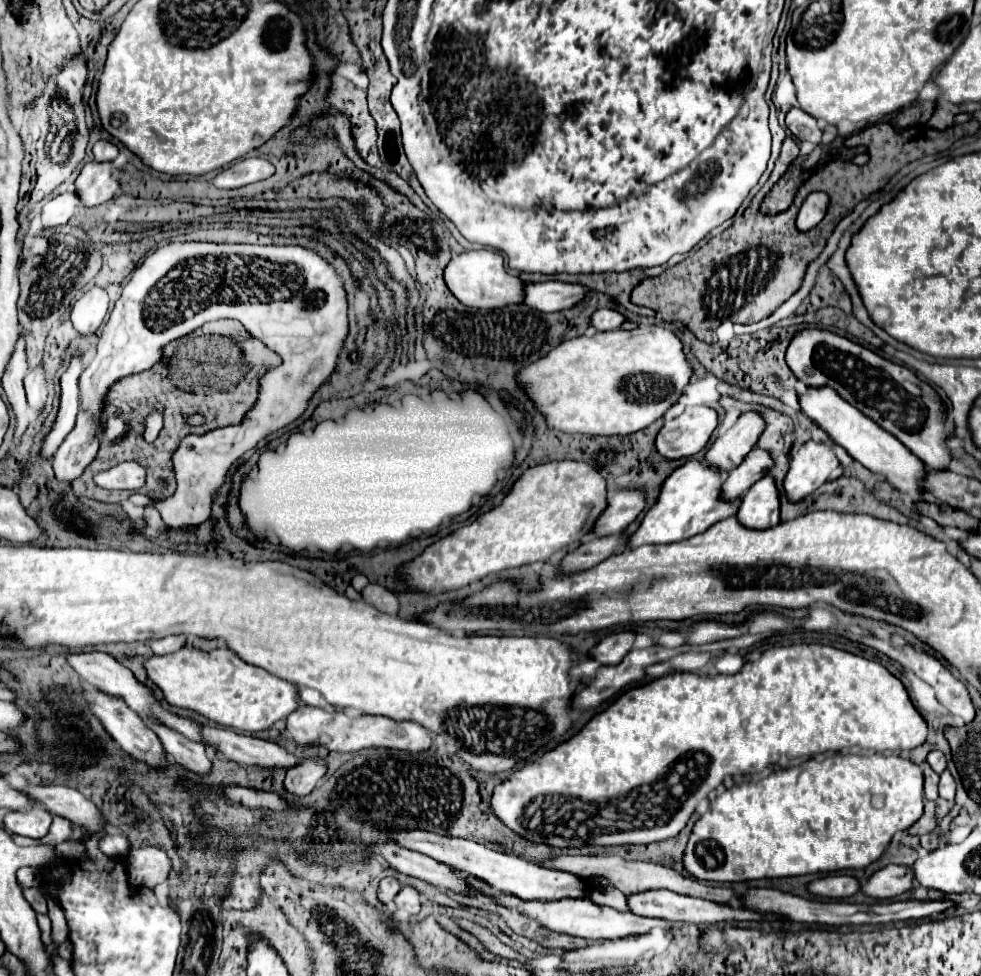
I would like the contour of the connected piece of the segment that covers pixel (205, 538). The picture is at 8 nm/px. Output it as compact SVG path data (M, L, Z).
M208 518L198 526L198 544L210 544L214 542L214 520Z

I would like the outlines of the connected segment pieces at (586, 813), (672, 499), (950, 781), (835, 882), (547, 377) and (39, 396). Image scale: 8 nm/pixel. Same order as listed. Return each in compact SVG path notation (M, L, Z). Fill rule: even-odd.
M794 644L794 646L782 646L782 648L770 648L766 650L758 660L746 662L744 668L738 674L716 674L716 676L696 676L692 672L672 672L664 678L652 680L642 686L634 686L626 690L622 696L616 698L606 710L600 714L594 714L586 726L574 734L570 740L558 744L554 750L546 752L544 756L536 758L534 762L528 762L526 766L518 768L512 772L504 782L500 782L494 788L492 794L492 814L508 826L512 832L520 834L522 838L538 844L548 844L554 848L582 848L582 846L618 846L618 844L650 844L650 842L660 842L674 838L682 832L682 828L688 824L690 816L694 814L698 802L708 796L710 790L716 790L726 776L738 776L738 774L756 774L762 772L770 764L778 764L782 756L792 758L802 758L802 756L812 756L820 752L836 752L844 750L850 746L860 746L860 748L872 748L876 752L892 750L892 752L902 752L902 750L912 750L920 744L924 744L928 734L928 726L924 718L918 714L918 710L912 706L906 688L902 682L892 676L884 666L860 658L856 654L836 650L830 645L822 644Z
M688 460L684 466L680 466L676 472L672 472L672 478L666 478L664 490L660 492L660 498L654 508L650 508L640 524L640 528L630 536L628 548L636 548L642 544L670 544L680 542L686 538L692 538L704 530L708 530L712 524L730 518L738 512L740 498L734 502L720 500L722 494L722 482L726 474L722 474L718 468L708 466L706 460Z
M944 770L940 774L940 796L944 800L954 800L954 792L956 792L957 784L955 779L952 778L952 774L948 770Z
M826 876L820 880L814 880L808 890L822 898L850 898L856 892L860 892L860 880L854 876Z
M646 324L634 330L598 332L594 336L578 336L562 342L552 354L532 362L520 374L520 386L536 402L538 410L546 416L548 426L570 434L632 434L648 428L652 422L664 416L664 412L678 402L684 386L692 378L692 362L686 358L682 340L664 326Z
M42 364L28 370L28 374L24 376L24 388L26 388L26 396L28 396L30 406L34 410L42 410L46 404L46 396L48 396Z

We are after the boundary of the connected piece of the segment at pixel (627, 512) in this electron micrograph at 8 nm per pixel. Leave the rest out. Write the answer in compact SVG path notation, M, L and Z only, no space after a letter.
M640 488L632 490L618 490L616 494L608 496L608 510L596 522L596 530L590 536L608 536L618 534L628 528L638 514L646 508L646 492Z

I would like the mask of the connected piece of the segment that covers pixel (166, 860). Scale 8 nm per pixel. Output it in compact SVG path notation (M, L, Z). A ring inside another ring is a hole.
M154 846L131 848L125 859L130 876L130 884L136 888L154 890L158 884L168 880L168 874L174 870L170 856Z

